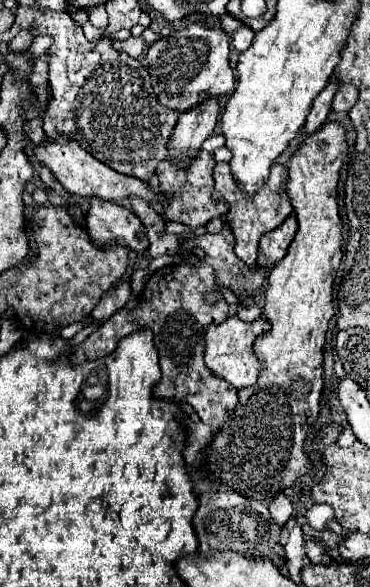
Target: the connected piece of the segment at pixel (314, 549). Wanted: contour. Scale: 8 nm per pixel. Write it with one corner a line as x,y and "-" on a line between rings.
307,542
305,544
305,550
307,550
307,556
311,558
311,562
321,562
321,564
327,564
331,558
325,554
323,546
321,544
315,544
315,542

